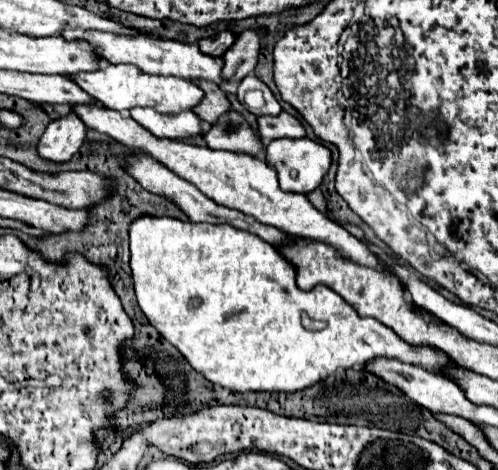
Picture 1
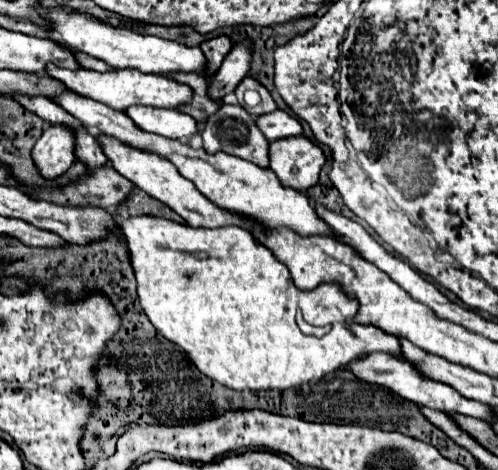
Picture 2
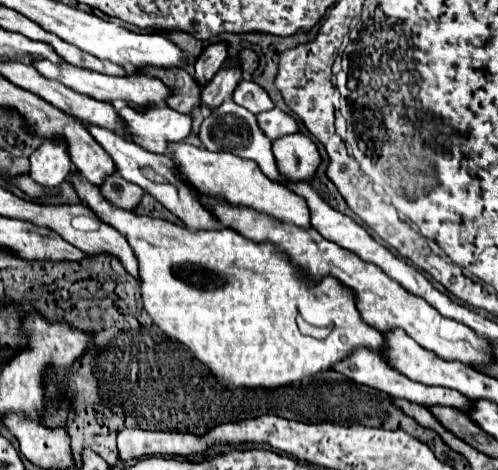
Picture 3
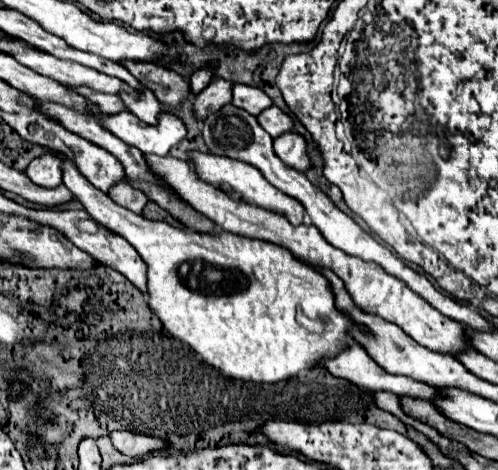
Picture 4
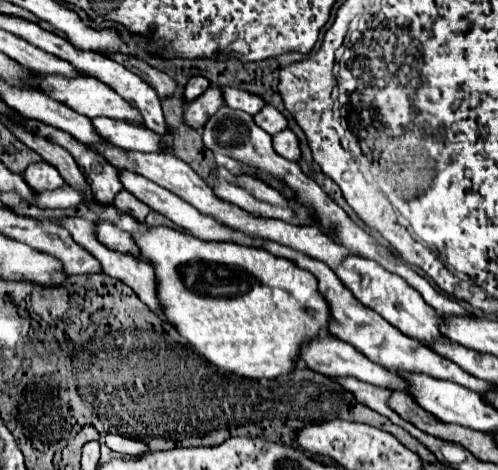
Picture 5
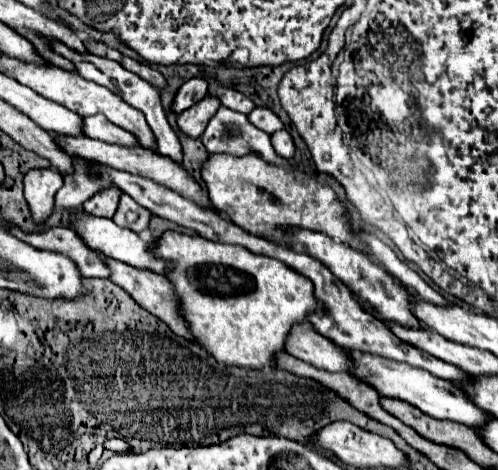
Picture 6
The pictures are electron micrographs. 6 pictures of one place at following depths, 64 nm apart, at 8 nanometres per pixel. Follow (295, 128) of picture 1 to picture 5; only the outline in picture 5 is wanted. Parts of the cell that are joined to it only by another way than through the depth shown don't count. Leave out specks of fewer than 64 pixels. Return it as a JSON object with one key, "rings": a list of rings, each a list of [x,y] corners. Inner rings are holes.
{"rings":[[[264,106],[260,112],[256,112],[256,116],[252,116],[254,118],[254,122],[262,128],[262,130],[266,130],[270,136],[274,136],[276,132],[280,132],[280,130],[284,130],[286,126],[288,126],[288,122],[286,122],[286,118],[274,108],[274,106]]]}

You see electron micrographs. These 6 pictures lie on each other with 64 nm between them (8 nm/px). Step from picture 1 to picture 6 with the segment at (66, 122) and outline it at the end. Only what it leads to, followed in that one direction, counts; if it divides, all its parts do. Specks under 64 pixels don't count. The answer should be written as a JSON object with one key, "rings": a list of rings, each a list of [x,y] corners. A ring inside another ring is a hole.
{"rings":[[[30,170],[24,176],[24,196],[34,224],[44,224],[54,212],[54,196],[62,186],[62,176],[52,170]]]}

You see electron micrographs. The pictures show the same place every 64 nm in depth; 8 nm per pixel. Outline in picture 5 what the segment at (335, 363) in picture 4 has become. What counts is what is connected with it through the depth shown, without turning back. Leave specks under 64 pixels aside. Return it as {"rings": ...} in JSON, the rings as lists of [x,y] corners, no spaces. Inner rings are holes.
{"rings":[[[320,336],[320,340],[312,340],[312,344],[308,344],[308,348],[304,348],[304,356],[300,356],[300,360],[304,360],[304,364],[308,364],[308,368],[312,368],[320,374],[326,374],[326,376],[354,376],[354,378],[374,384],[374,386],[392,388],[392,390],[400,390],[400,392],[406,390],[406,382],[400,376],[396,376],[394,372],[388,372],[380,364],[374,364],[364,354],[360,354],[356,348],[352,348],[350,344],[346,344],[342,340],[336,340],[332,336]]]}

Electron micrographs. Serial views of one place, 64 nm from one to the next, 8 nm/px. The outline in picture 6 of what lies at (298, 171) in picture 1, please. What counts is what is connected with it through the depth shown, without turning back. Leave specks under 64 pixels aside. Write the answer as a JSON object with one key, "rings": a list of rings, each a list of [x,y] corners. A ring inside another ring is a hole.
{"rings":[[[280,130],[280,132],[274,132],[270,138],[272,138],[272,146],[274,146],[276,154],[286,158],[286,160],[292,160],[292,156],[294,156],[294,142],[292,142],[290,134],[286,130]]]}

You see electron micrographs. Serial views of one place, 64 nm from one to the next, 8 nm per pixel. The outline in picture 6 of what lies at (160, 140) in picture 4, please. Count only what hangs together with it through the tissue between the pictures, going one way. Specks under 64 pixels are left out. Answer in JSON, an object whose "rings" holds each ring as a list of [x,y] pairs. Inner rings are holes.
{"rings":[[[88,116],[84,118],[84,136],[98,138],[108,144],[120,144],[120,146],[138,146],[136,138],[122,130],[120,126],[114,126],[112,122],[104,120],[104,116]]]}

